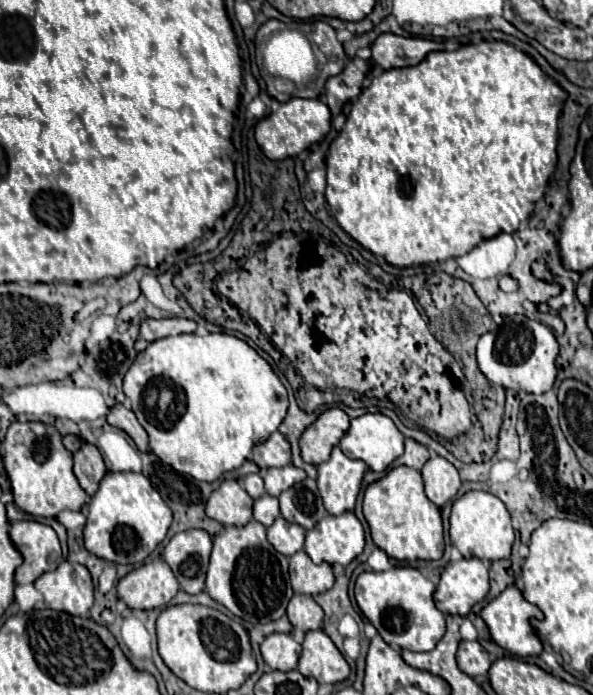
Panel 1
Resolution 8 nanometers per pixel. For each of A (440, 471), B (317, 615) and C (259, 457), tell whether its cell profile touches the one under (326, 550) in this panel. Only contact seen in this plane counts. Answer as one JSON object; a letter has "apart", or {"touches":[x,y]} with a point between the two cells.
{"A":"apart","B":"apart","C":"apart"}

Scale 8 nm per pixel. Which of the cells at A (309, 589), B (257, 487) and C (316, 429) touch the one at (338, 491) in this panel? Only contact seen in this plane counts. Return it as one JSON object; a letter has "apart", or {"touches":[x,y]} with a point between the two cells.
{"A":"apart","B":"apart","C":{"touches":[329,456]}}

